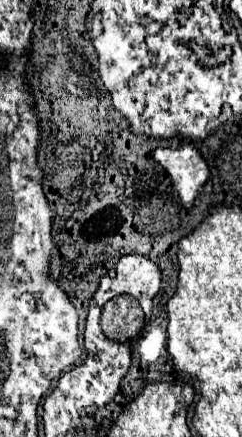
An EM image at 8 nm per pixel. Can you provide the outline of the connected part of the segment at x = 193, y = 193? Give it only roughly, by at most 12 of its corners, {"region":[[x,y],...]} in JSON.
{"region":[[192,143],[156,149],[182,207],[190,209],[210,175]]}

